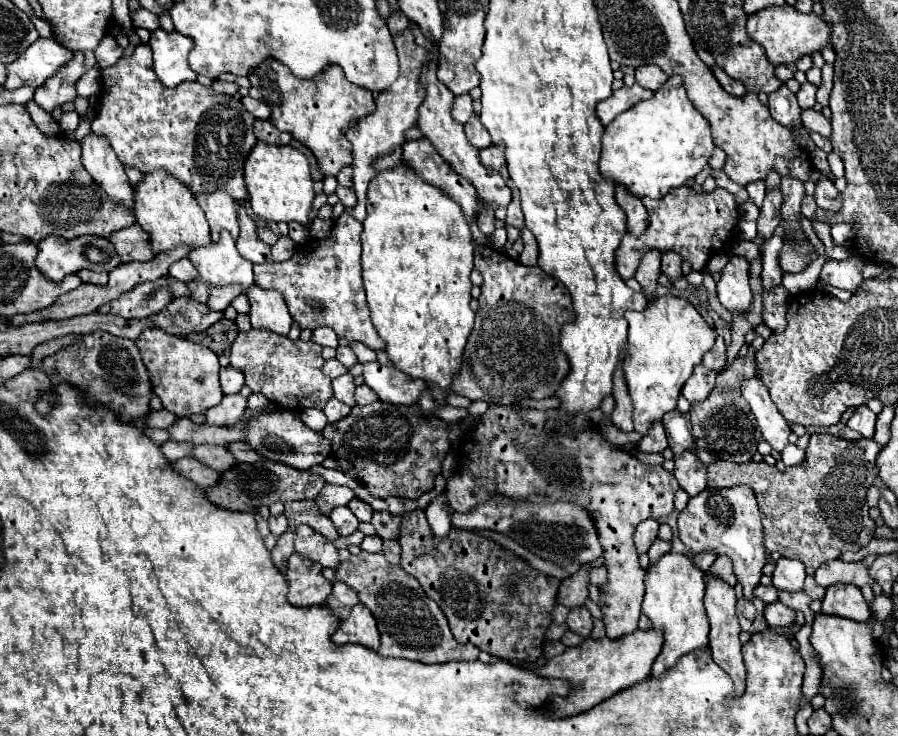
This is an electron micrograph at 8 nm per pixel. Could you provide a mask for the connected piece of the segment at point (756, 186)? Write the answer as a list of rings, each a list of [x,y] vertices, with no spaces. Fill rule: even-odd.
[[[760,180],[760,182],[752,182],[752,184],[748,184],[748,186],[746,186],[746,190],[748,190],[750,200],[760,208],[760,206],[762,206],[762,200],[764,200],[764,196],[766,196],[764,182],[762,182],[762,180]]]

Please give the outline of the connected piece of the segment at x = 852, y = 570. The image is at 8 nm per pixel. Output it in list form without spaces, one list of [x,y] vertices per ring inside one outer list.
[[[830,560],[824,562],[816,574],[816,582],[824,588],[832,584],[854,584],[858,588],[866,584],[874,584],[874,580],[868,574],[868,566],[864,562],[842,562],[842,560]]]

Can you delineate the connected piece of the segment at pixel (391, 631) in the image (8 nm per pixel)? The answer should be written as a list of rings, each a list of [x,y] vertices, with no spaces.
[[[362,550],[358,556],[350,556],[336,570],[336,580],[354,588],[360,596],[360,602],[374,614],[382,636],[382,644],[378,650],[382,656],[408,658],[424,664],[440,664],[450,660],[478,660],[480,650],[474,644],[464,646],[454,640],[444,612],[438,608],[434,600],[426,596],[418,580],[404,572],[400,566],[388,564],[384,554],[370,554]]]

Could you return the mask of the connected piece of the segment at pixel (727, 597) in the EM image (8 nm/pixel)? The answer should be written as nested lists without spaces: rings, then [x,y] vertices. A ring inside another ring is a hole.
[[[708,578],[704,606],[706,606],[708,620],[710,620],[710,650],[712,650],[712,658],[732,678],[732,682],[736,686],[736,696],[742,696],[744,686],[746,686],[746,670],[744,670],[744,660],[742,660],[742,652],[740,652],[742,644],[738,640],[740,624],[738,624],[736,610],[734,610],[734,606],[736,606],[734,588],[728,586],[724,580]]]

